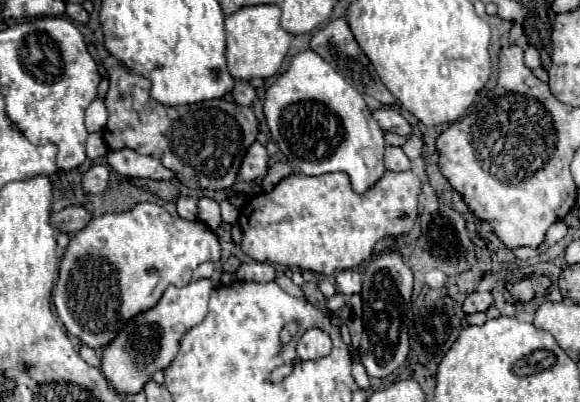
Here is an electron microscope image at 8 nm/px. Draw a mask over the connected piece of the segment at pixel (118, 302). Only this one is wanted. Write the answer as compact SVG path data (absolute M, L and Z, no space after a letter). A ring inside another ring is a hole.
M137 203L131 211L119 215L93 217L85 229L73 235L65 249L59 281L53 291L57 315L73 337L99 351L117 337L129 319L147 309L153 309L169 285L187 285L191 281L193 269L199 263L219 261L219 255L219 241L205 223L173 217L157 203Z

